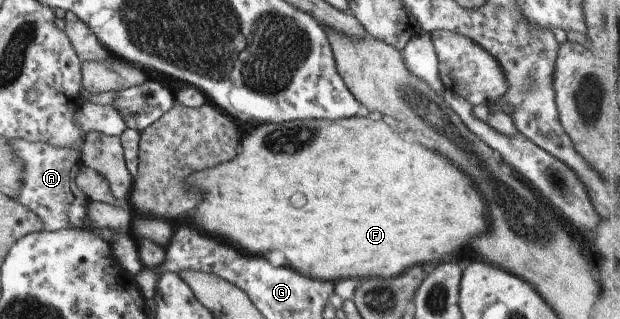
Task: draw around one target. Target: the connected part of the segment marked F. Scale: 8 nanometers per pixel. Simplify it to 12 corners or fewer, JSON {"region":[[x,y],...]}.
{"region":[[382,117],[263,123],[188,220],[337,282],[453,256],[472,180]]}

